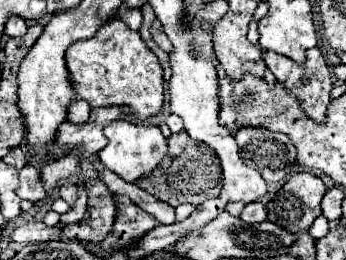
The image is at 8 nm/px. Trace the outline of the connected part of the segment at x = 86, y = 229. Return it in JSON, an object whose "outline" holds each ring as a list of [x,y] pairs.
{"outline":[[[90,179],[86,191],[88,191],[88,219],[82,219],[80,223],[72,225],[62,225],[62,233],[82,243],[84,241],[100,243],[106,239],[114,225],[116,217],[114,197],[100,179]]]}

